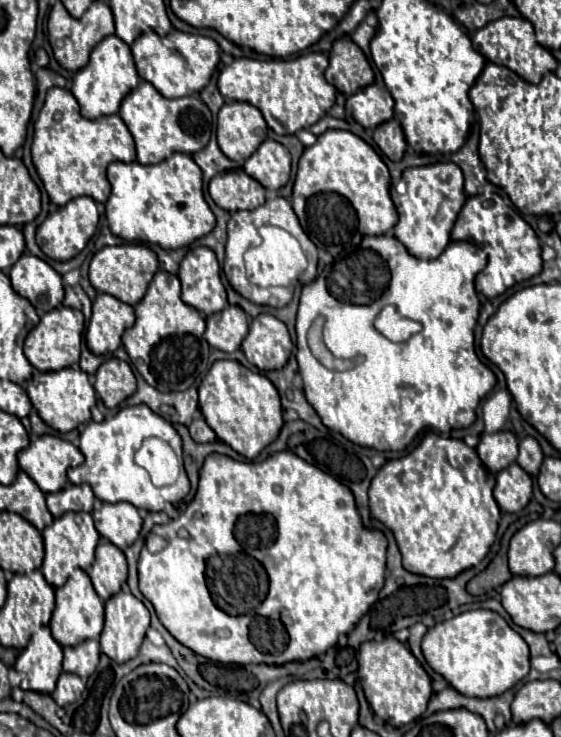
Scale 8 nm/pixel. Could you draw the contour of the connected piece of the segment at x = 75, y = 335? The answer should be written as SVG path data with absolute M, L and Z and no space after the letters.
M58 306L50 312L46 312L38 326L30 330L30 334L26 336L24 342L24 356L28 358L28 362L42 372L48 370L60 370L60 368L68 368L78 364L80 358L80 344L82 344L82 332L84 332L84 316L80 310L76 308L68 308L68 306Z

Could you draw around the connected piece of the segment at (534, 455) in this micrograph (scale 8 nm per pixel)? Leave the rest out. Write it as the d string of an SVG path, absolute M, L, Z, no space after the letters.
M526 436L522 442L520 442L520 454L518 454L518 464L530 472L530 476L536 476L538 470L540 470L540 464L544 460L544 454L542 454L542 448L538 444L536 438L532 436Z

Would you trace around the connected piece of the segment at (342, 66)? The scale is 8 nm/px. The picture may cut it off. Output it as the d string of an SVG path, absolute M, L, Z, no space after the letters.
M340 38L330 50L326 80L334 84L342 94L350 96L356 90L370 86L374 82L374 72L364 52L350 38Z

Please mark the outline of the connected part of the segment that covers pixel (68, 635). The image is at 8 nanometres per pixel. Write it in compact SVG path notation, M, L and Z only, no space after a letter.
M76 568L74 574L68 578L68 582L56 588L56 608L50 620L52 636L60 646L78 644L88 638L96 640L102 632L102 624L104 624L104 602L94 592L90 576L82 568Z

